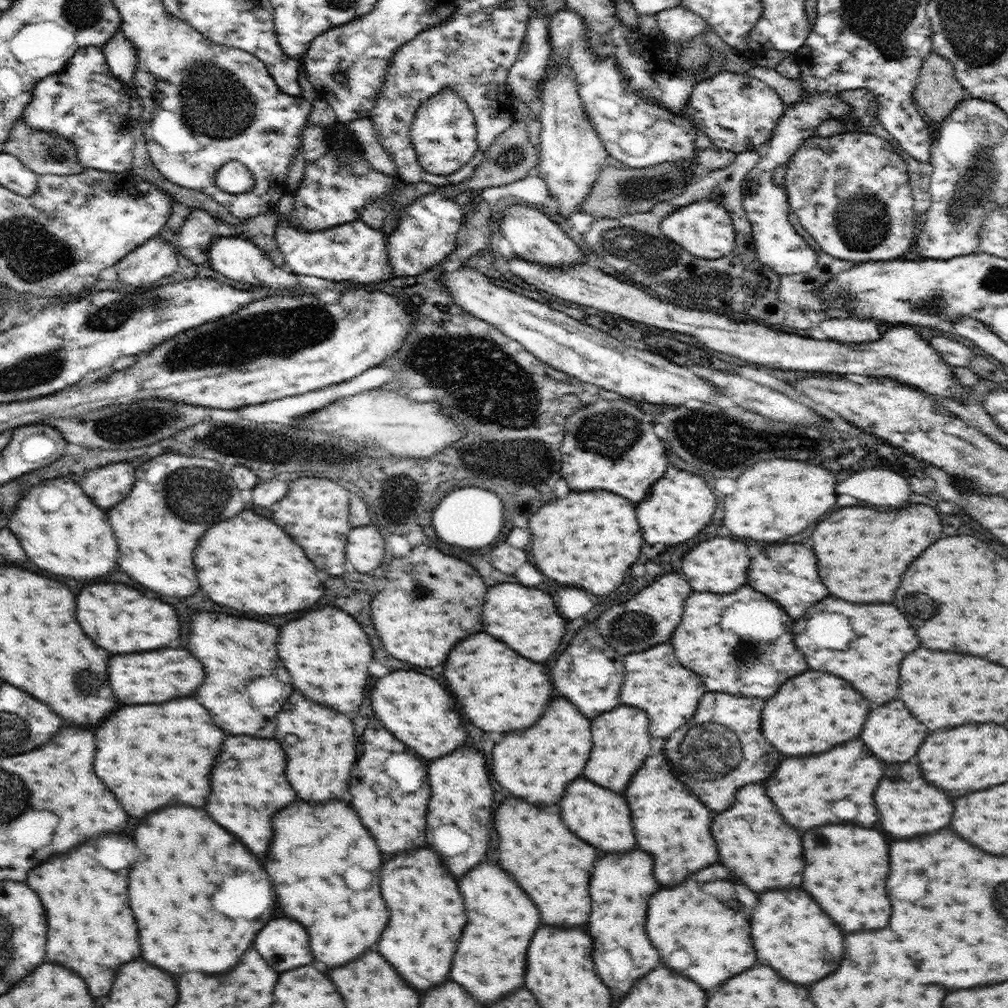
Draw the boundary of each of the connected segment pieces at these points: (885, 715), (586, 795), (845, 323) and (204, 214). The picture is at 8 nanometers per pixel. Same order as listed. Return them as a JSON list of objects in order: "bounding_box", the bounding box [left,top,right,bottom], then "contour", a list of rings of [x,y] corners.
[{"bounding_box":[860,700,926,762],"contour":[[[892,700],[870,712],[860,738],[870,748],[870,752],[874,752],[874,756],[878,756],[882,762],[906,762],[918,752],[920,744],[924,742],[926,728],[922,728],[914,714],[908,712],[902,700]]]},{"bounding_box":[560,778,636,854],"contour":[[[578,778],[566,786],[566,792],[560,800],[562,818],[576,836],[580,834],[582,840],[596,846],[598,850],[602,850],[606,854],[608,852],[610,854],[612,852],[630,852],[636,848],[636,840],[634,840],[634,832],[632,832],[632,814],[630,814],[626,798],[622,794],[624,793],[616,794],[608,788],[602,788],[586,778]]]},{"bounding_box":[818,318,881,343],"contour":[[[830,318],[822,320],[818,325],[828,339],[839,343],[869,343],[881,337],[878,326],[871,320]]]},{"bounding_box":[164,208,242,266],"contour":[[[193,208],[177,230],[164,229],[164,240],[175,245],[178,252],[201,266],[207,261],[208,249],[220,237],[242,236],[241,230],[212,216],[203,208]]]}]

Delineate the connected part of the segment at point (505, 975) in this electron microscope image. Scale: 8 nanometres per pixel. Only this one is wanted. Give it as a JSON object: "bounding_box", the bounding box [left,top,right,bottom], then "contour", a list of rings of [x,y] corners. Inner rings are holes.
{"bounding_box":[450,862,540,1004],"contour":[[[480,862],[458,880],[458,886],[468,910],[468,924],[454,954],[450,978],[480,1002],[492,1004],[524,984],[526,950],[538,930],[540,912],[530,896],[498,864]]]}

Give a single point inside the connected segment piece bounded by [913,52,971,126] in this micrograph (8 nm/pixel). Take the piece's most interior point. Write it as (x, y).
(938, 92)

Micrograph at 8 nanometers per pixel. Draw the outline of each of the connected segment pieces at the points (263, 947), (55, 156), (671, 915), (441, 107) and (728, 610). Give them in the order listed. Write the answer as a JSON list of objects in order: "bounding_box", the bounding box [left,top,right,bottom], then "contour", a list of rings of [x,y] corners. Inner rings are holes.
[{"bounding_box":[256,918,314,970],"contour":[[[278,918],[278,920],[270,920],[266,928],[262,928],[256,936],[256,948],[258,952],[264,956],[264,960],[268,964],[276,964],[276,966],[284,966],[284,970],[292,970],[298,966],[306,966],[314,960],[312,950],[310,950],[310,942],[308,942],[308,932],[302,924],[294,922],[294,920],[286,920],[286,918]]]},{"bounding_box":[3,117,84,175],"contour":[[[23,117],[15,121],[7,136],[3,152],[17,156],[30,170],[37,175],[71,175],[78,174],[84,170],[82,163],[77,157],[75,146],[59,134],[51,134],[45,130],[36,130],[28,126]]]},{"bounding_box":[646,874,758,990],"contour":[[[696,874],[692,880],[678,884],[674,888],[662,888],[648,902],[646,932],[652,944],[660,950],[660,958],[668,962],[670,950],[686,948],[692,956],[692,966],[684,970],[690,980],[694,978],[704,990],[718,988],[730,976],[736,976],[756,964],[756,950],[750,938],[750,918],[756,908],[758,896],[742,882],[734,884],[740,908],[730,908],[728,904],[706,894],[696,896]]]},{"bounding_box":[409,88,479,174],"contour":[[[443,88],[420,104],[409,133],[420,164],[434,174],[456,172],[474,158],[479,147],[473,112],[466,108],[465,100],[453,88]]]},{"bounding_box":[670,586,808,700],"contour":[[[750,586],[730,594],[692,592],[686,598],[682,622],[670,642],[680,664],[694,670],[708,690],[766,700],[790,676],[808,670],[802,651],[795,644],[794,625],[778,602]],[[746,642],[750,644],[742,650],[742,660],[738,660],[738,646]]]}]

